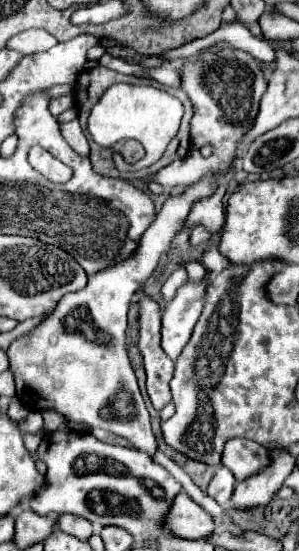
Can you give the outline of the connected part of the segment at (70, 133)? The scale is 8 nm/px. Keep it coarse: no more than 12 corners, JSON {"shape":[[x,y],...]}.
{"shape":[[79,120],[61,122],[67,144],[83,156],[89,156],[89,142]]}

